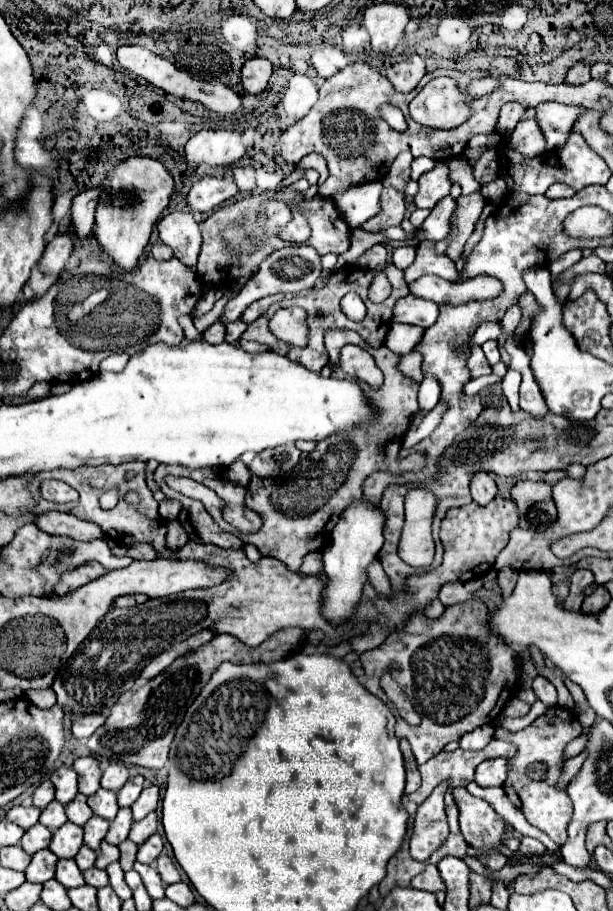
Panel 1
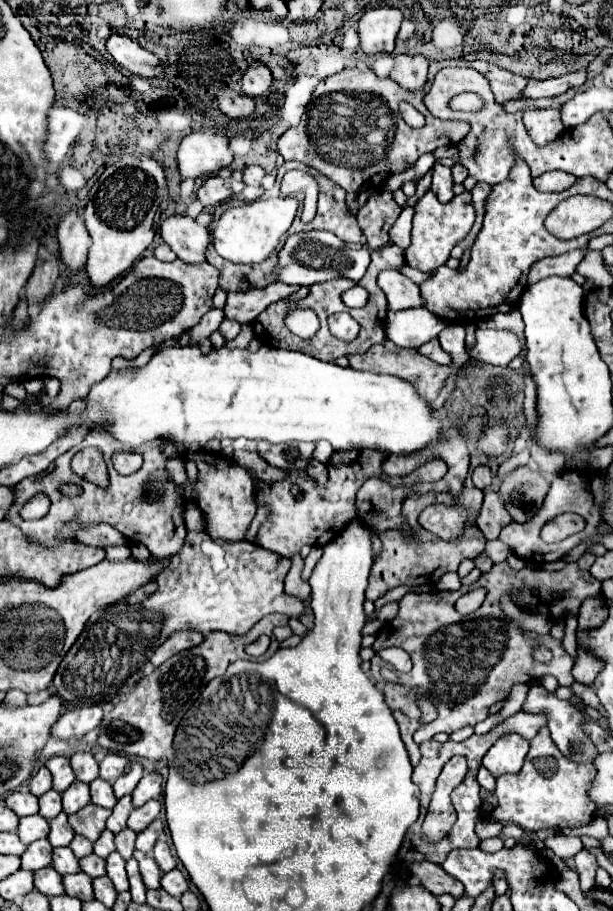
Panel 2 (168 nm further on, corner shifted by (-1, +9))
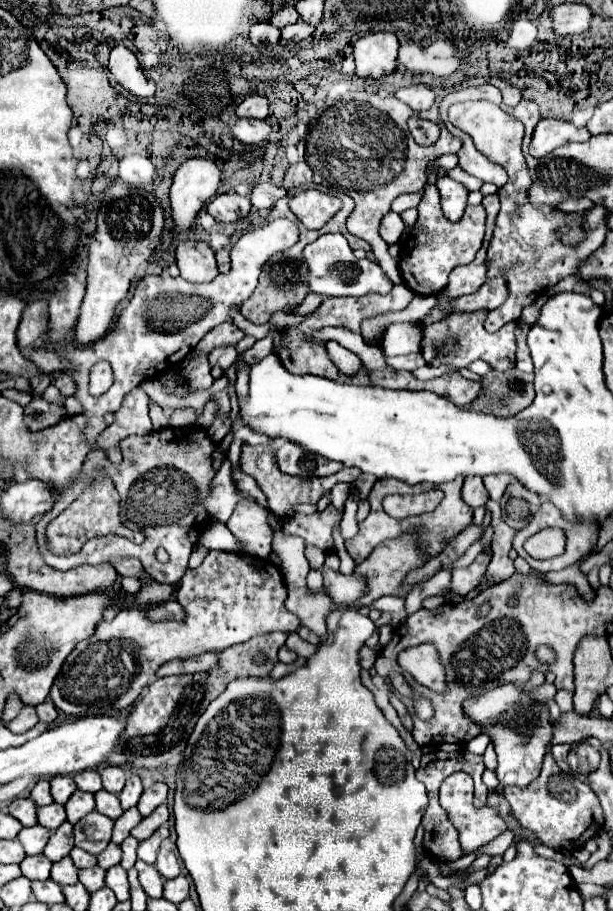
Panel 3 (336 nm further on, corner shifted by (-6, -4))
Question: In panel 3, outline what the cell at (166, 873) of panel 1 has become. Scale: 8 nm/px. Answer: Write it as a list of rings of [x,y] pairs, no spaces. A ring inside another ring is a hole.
[[[160,848],[158,852],[158,860],[156,860],[156,870],[168,880],[168,878],[176,878],[180,874],[180,862],[176,858],[174,852],[166,850],[166,848]]]

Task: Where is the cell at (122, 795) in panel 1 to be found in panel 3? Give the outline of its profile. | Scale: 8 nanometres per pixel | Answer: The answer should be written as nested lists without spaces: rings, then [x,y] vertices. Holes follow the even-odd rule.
[[[132,774],[132,776],[126,780],[124,790],[120,792],[122,810],[128,810],[128,808],[136,806],[138,800],[140,800],[140,796],[142,796],[142,782],[140,782],[140,778],[138,778],[136,774]]]

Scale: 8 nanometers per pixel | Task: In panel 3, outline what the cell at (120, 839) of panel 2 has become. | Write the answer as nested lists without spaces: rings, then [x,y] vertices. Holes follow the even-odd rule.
[[[128,836],[128,838],[120,844],[120,848],[122,848],[122,862],[120,862],[120,866],[124,866],[126,870],[130,870],[130,868],[134,866],[134,862],[136,862],[138,840],[132,838],[132,836]]]

